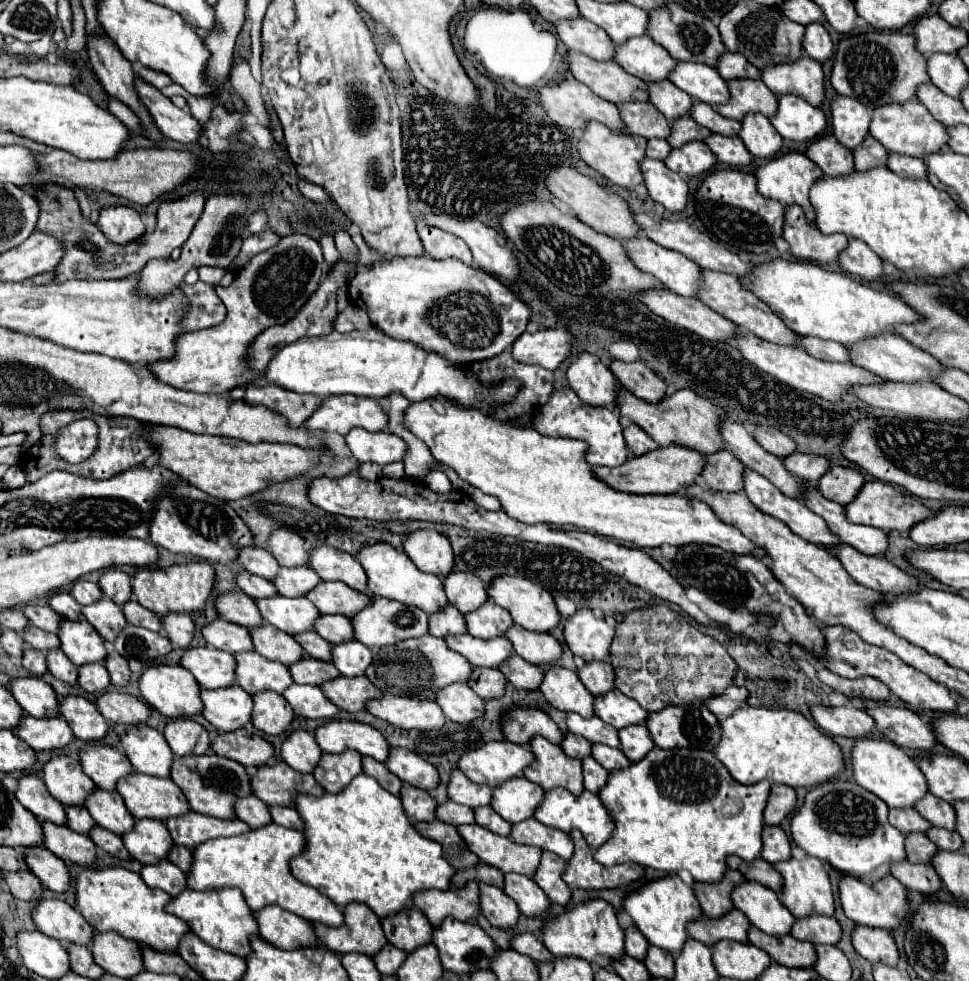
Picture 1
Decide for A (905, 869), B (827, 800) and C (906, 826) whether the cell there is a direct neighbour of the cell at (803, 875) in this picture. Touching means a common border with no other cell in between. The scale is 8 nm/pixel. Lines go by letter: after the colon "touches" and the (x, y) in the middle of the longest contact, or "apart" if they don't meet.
A: apart
B: touches (816, 857)
C: apart

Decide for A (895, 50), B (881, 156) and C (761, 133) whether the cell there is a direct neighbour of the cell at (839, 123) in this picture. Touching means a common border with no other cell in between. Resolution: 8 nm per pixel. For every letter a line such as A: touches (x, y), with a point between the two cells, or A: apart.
A: touches (856, 99)
B: touches (861, 143)
C: apart

